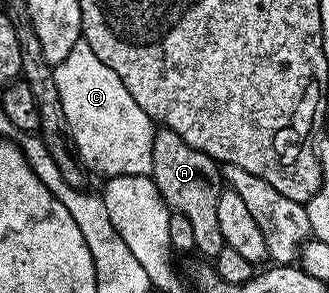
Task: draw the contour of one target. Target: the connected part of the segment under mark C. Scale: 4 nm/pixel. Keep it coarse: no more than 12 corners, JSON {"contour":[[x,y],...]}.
{"contour":[[78,40],[53,66],[91,174],[153,174],[156,125]]}

